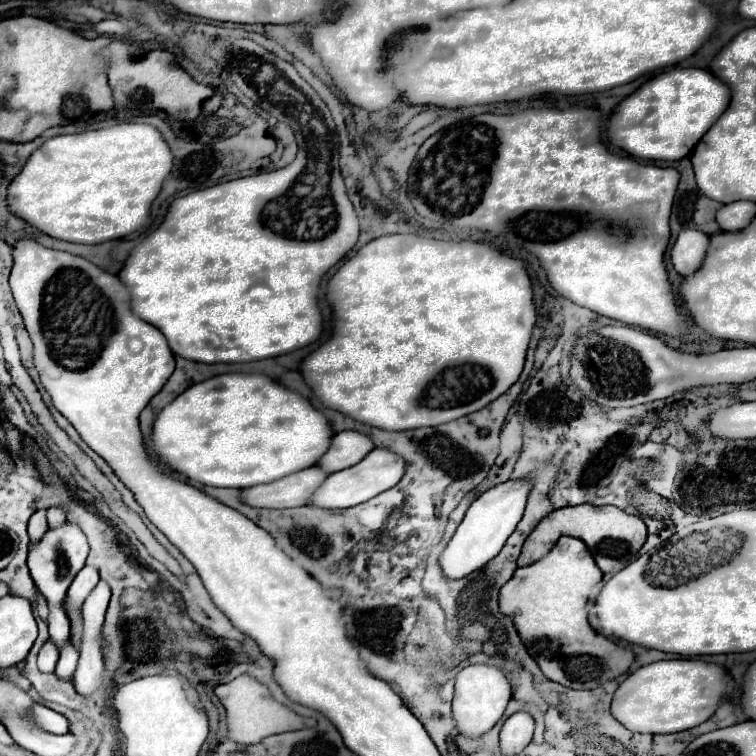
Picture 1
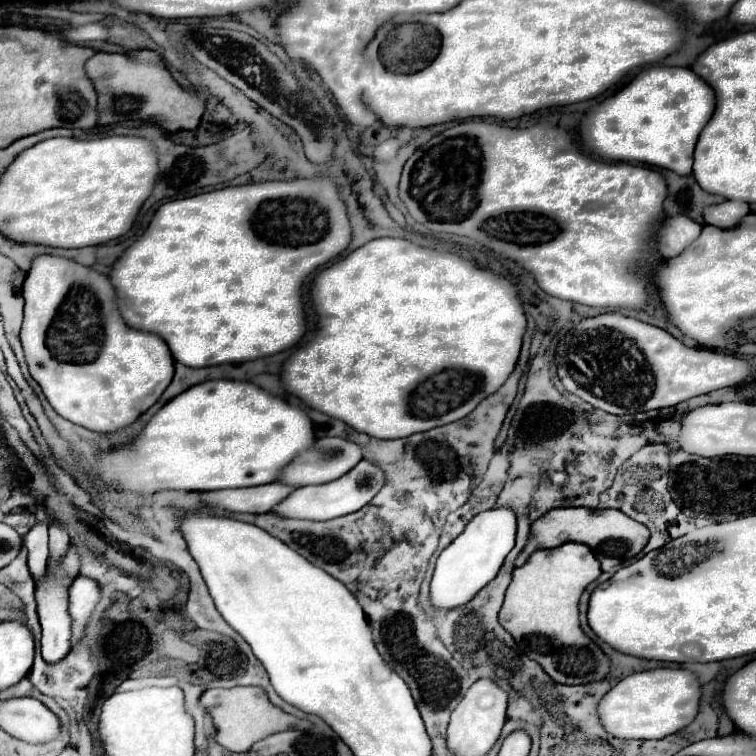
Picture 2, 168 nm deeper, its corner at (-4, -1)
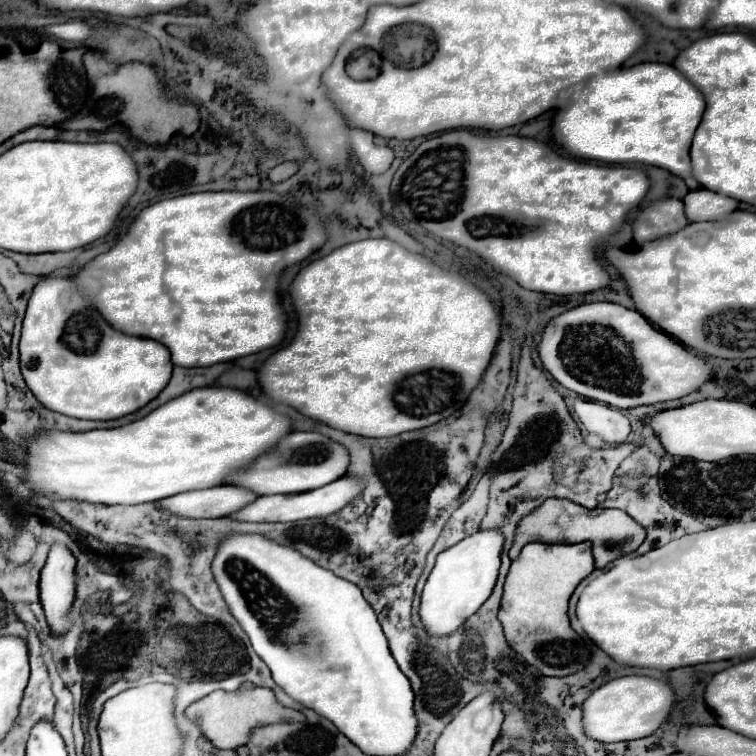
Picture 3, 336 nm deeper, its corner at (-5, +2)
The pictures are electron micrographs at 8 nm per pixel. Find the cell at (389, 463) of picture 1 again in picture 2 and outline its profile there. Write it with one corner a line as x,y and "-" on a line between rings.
362,460
350,472
340,476
338,480
320,484
320,486
296,488
296,492
292,492
292,496
284,498
284,502
280,502
278,508
272,510
272,514
286,516
286,518
300,518
300,520
332,520
332,518
356,512
362,506
366,506
378,494
382,484
384,484
384,472
378,466

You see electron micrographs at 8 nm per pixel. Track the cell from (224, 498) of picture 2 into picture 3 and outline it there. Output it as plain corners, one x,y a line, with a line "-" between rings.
219,485
213,489
201,489
201,491
187,491
173,497
167,497
159,501
163,509
169,509
175,515
201,519
201,517
225,517
231,515
245,505
253,503
257,499
257,493
235,487
235,485

